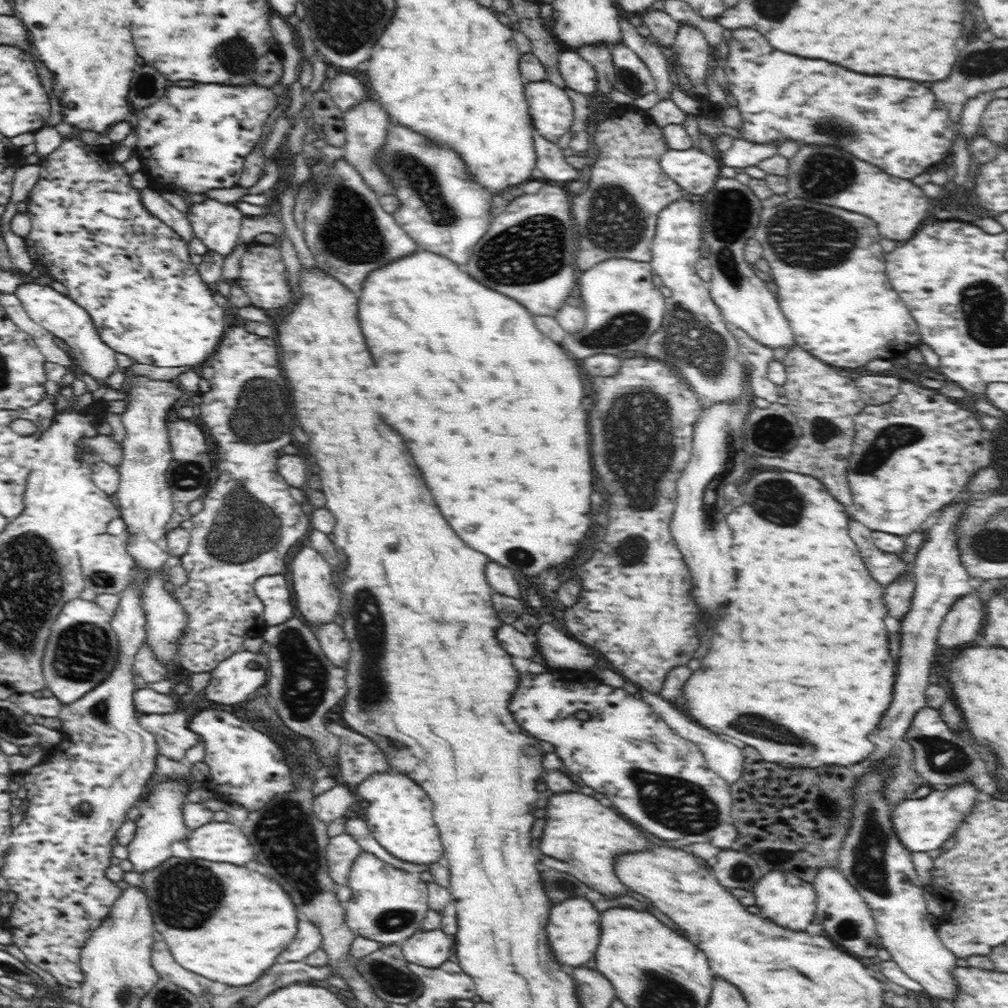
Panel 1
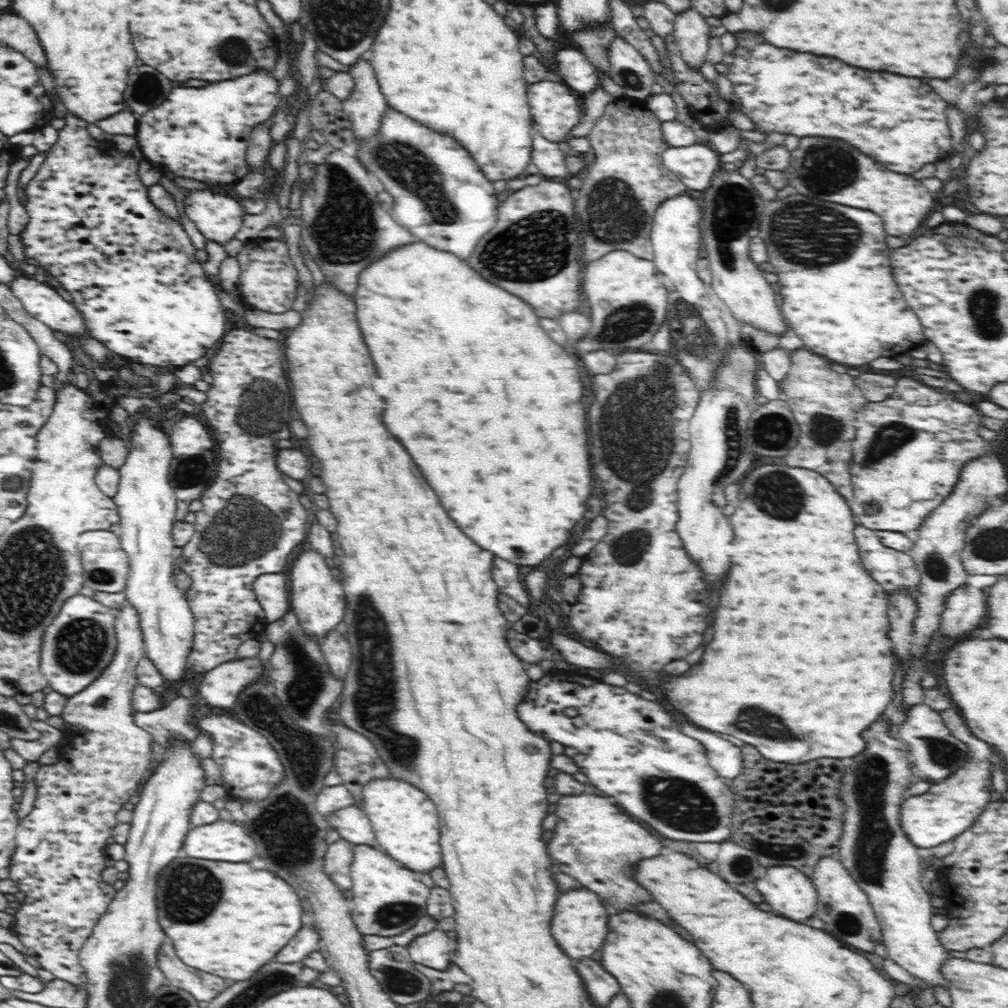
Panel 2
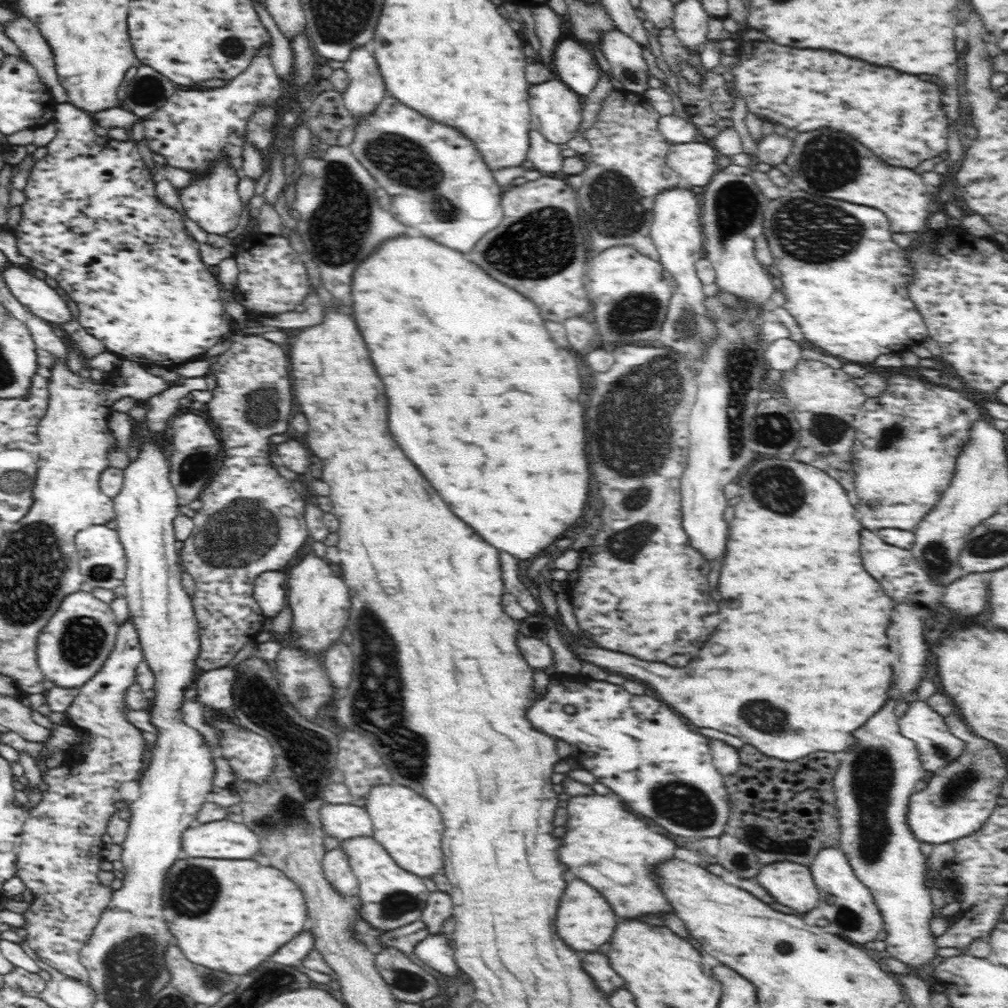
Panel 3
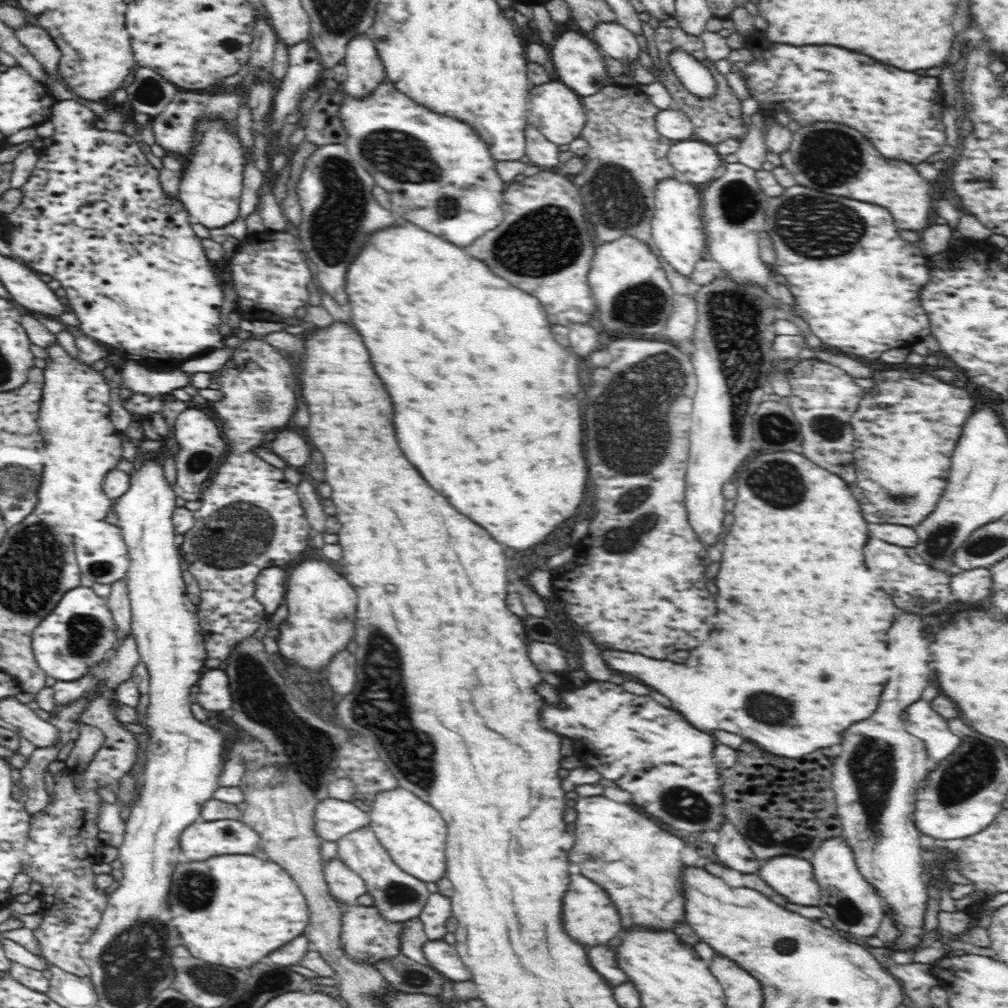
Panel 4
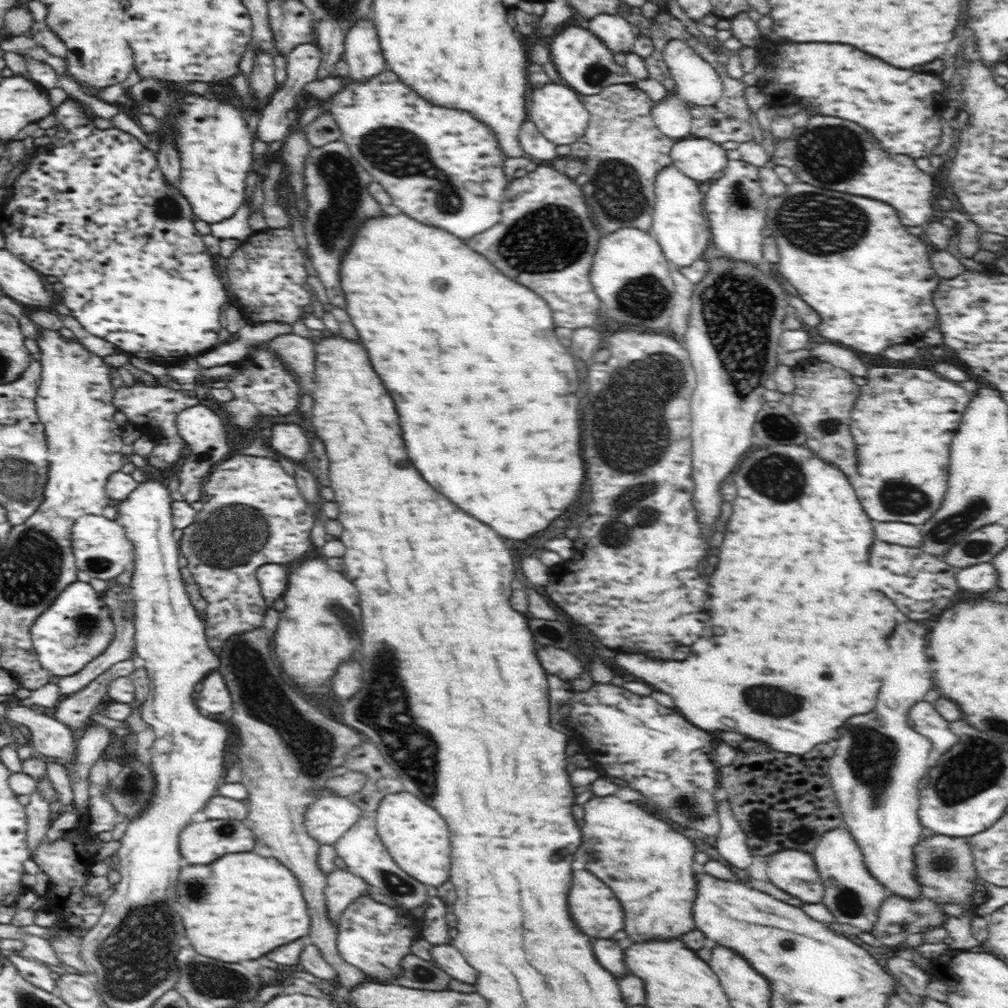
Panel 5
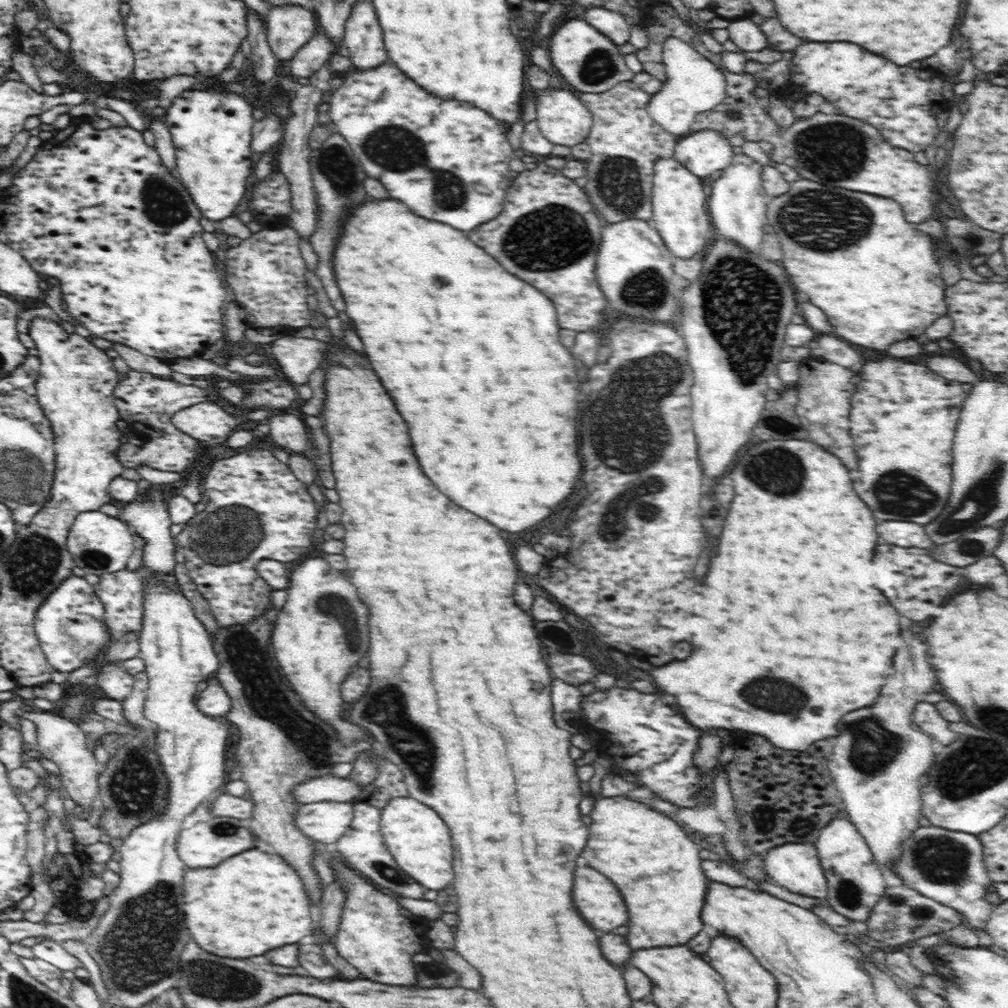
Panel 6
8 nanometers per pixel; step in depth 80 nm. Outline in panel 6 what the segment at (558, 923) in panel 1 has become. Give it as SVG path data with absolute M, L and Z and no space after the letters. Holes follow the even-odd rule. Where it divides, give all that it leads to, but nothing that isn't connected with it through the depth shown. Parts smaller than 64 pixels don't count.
M590 866L576 868L572 896L584 920L596 930L612 932L628 922L626 903L620 889Z

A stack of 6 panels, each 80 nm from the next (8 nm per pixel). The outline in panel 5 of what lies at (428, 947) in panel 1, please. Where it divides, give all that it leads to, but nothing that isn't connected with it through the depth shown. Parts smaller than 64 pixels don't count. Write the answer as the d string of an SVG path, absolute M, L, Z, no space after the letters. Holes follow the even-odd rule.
M452 944L433 945L432 958L438 962L438 966L456 980L466 984L476 984L476 970L468 966L468 962L462 958L462 954Z

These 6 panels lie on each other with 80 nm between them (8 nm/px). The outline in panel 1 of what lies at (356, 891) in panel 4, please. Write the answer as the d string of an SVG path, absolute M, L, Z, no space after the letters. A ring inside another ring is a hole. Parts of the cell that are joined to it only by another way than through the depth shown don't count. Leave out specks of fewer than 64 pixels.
M346 832L329 838L327 866L329 876L338 885L348 885L348 874L360 854L361 846Z

